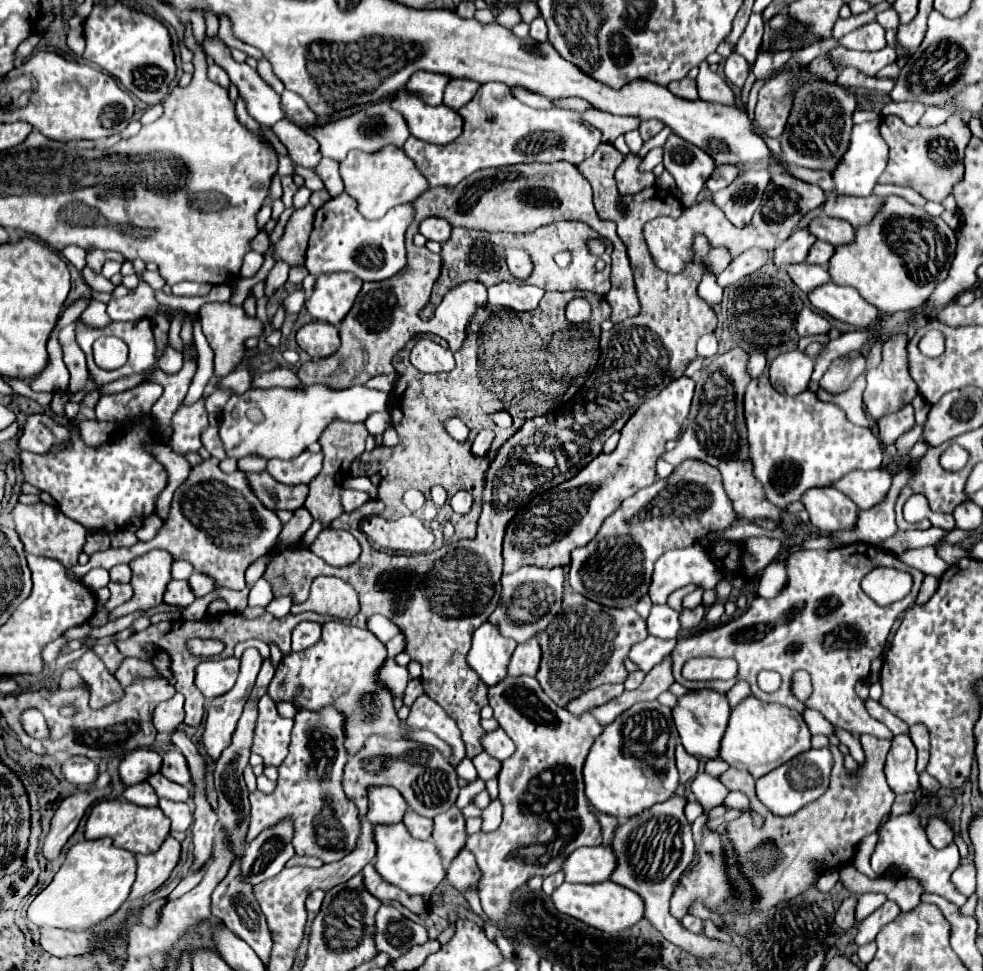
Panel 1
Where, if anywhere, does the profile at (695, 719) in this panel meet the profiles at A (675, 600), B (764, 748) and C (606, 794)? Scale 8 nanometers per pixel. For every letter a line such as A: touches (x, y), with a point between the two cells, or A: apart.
A: apart
B: touches (724, 732)
C: touches (674, 725)

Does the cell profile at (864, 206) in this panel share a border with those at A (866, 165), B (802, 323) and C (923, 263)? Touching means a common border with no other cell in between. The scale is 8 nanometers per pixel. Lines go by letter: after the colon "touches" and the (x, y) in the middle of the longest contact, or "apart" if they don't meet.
A: touches (852, 195)
B: apart
C: touches (872, 216)

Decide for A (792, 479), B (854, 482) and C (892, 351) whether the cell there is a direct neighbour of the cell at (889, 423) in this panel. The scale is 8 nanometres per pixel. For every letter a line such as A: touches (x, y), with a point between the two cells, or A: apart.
A: touches (878, 436)
B: apart
C: touches (893, 411)

